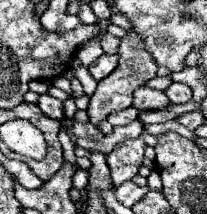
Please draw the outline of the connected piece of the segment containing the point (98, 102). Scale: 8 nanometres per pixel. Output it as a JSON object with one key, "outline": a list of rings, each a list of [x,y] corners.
{"outline":[[[132,30],[126,32],[126,36],[120,40],[118,56],[120,56],[120,60],[118,60],[116,70],[112,74],[108,74],[104,80],[98,82],[98,88],[96,88],[96,92],[90,98],[88,116],[90,116],[90,122],[94,126],[100,126],[100,122],[104,122],[108,114],[132,106],[132,94],[134,94],[134,90],[138,90],[140,86],[144,86],[146,80],[150,80],[150,78],[156,76],[156,62],[144,50],[144,42],[142,42],[142,38],[136,32],[132,32]]]}

